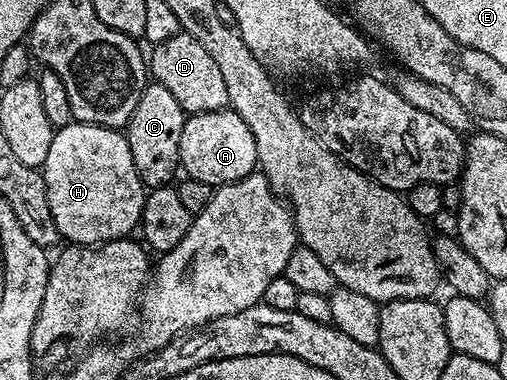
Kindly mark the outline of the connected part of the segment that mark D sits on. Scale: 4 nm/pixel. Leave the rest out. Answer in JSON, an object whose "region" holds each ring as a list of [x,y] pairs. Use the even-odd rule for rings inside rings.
{"region":[[[179,31],[176,35],[172,35],[172,39],[153,46],[149,50],[148,73],[157,84],[168,87],[168,91],[172,91],[176,103],[180,103],[180,107],[187,115],[220,111],[230,104],[228,90],[224,87],[224,78],[220,76],[220,67],[216,67],[216,59],[212,59],[212,55],[208,55],[208,51],[204,51],[204,47],[200,47],[200,43],[196,43],[196,39],[192,39],[192,35],[187,33]]]}

